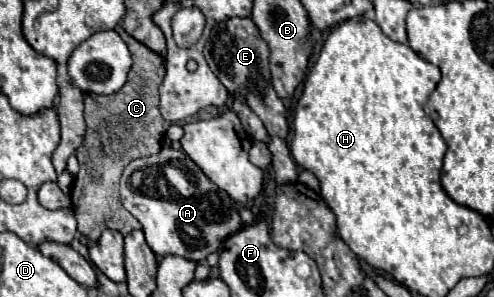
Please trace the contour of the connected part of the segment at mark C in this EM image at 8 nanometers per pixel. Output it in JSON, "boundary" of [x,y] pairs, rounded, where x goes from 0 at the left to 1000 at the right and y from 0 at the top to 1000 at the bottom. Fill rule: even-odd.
{"boundary":[[[239,81],[231,94],[243,128],[251,128],[263,189],[271,202],[259,276],[223,323],[170,316],[170,397],[174,397],[174,465],[154,505],[162,579],[154,586],[146,626],[146,707],[158,741],[162,788],[202,788],[211,768],[231,774],[283,774],[283,747],[251,707],[239,660],[239,606],[259,559],[259,545],[324,512],[324,471],[340,424],[352,418],[328,397],[320,370],[320,296],[332,269],[336,215],[332,189],[300,168],[300,155],[275,141],[251,94]],[[287,492],[287,505],[283,505]]]}

